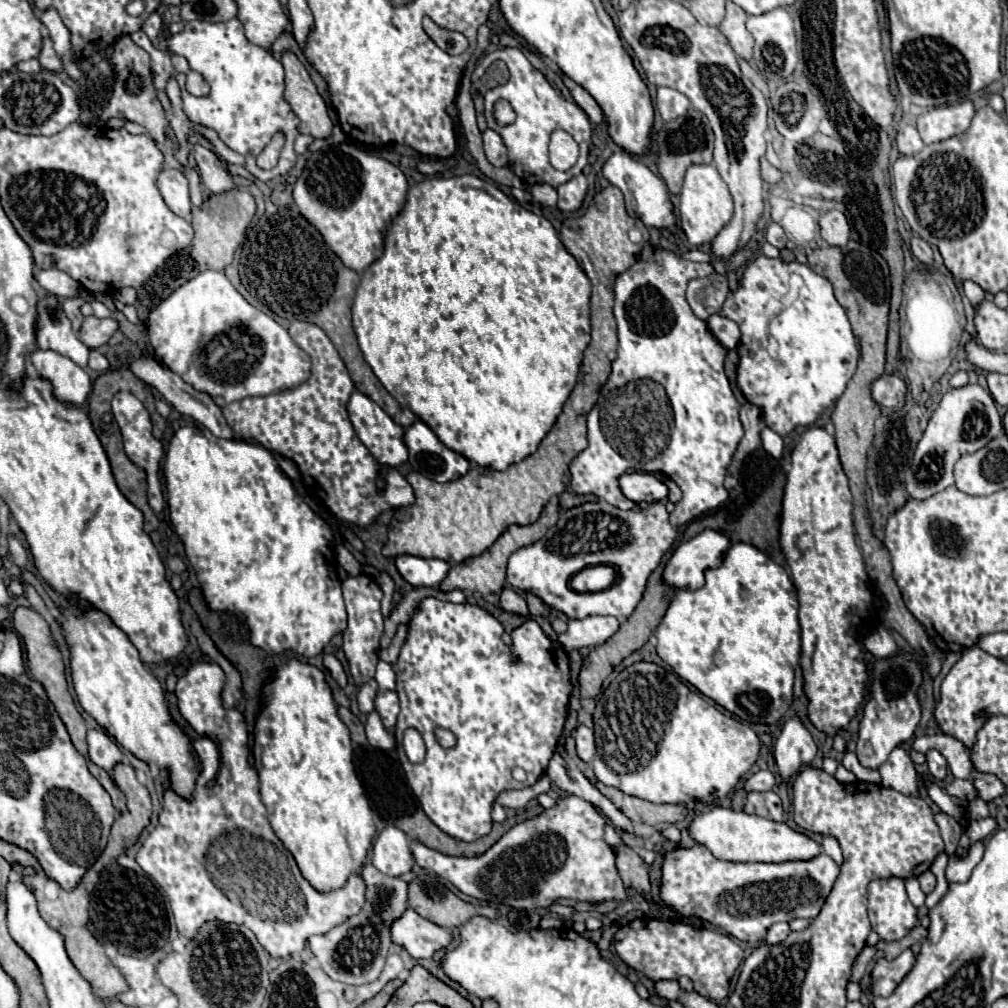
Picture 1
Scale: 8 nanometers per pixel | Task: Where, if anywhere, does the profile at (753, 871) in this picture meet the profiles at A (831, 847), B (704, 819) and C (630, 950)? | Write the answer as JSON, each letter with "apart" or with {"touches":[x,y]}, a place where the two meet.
{"A":{"touches":[830,857]},"B":{"touches":[754,862]},"C":{"touches":[724,932]}}

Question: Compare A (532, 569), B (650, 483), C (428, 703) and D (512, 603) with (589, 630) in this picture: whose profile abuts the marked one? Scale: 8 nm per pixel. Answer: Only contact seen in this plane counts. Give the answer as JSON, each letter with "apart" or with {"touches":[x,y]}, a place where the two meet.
{"A":{"touches":[595,614]},"B":"apart","C":{"touches":[562,646]},"D":"apart"}

